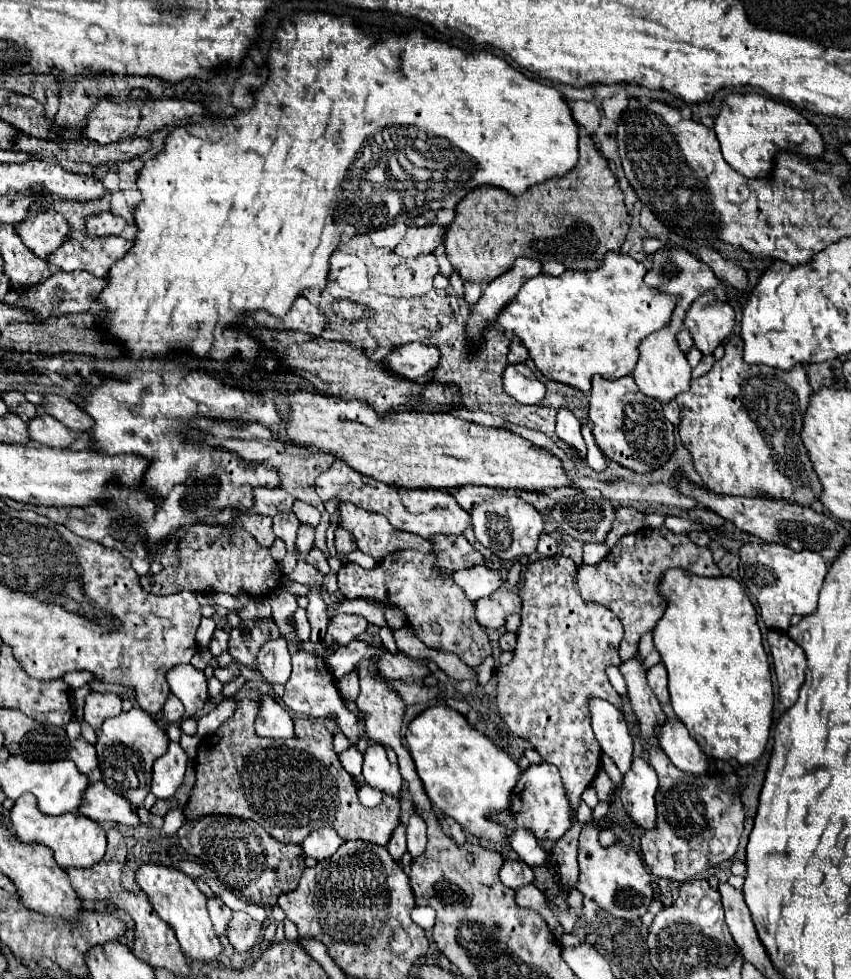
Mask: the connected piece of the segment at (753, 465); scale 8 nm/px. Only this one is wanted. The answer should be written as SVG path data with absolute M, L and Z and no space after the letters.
M735 335L725 343L723 359L715 361L713 369L691 381L689 391L677 395L681 409L679 435L683 445L691 451L695 469L699 471L707 489L725 495L765 495L773 499L787 499L799 505L819 505L821 485L811 469L807 453L803 449L799 431L801 419L807 411L811 397L811 385L807 381L805 365L795 365L789 371L759 369L743 361L743 337Z

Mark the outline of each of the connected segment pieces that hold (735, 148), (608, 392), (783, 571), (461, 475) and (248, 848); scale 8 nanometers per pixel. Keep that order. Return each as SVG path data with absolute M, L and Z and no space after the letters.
M731 93L723 99L719 115L713 125L725 161L739 173L747 177L767 177L773 165L773 155L777 149L787 149L803 153L809 157L823 155L823 141L817 131L799 111L791 105L775 101L759 93Z
M601 375L593 377L589 393L589 419L603 455L637 473L649 473L661 467L675 449L673 425L665 419L659 401L647 397L635 385L631 375L615 381L607 381Z
M745 543L739 551L739 581L755 595L761 619L769 629L787 631L791 615L809 615L815 611L817 595L827 575L825 559L809 549L793 551L779 543Z
M297 391L289 395L293 415L281 427L273 427L271 431L285 431L287 441L301 445L315 445L323 451L329 451L343 459L347 465L357 469L363 475L375 477L377 481L389 485L403 485L415 489L451 489L461 485L485 485L499 489L515 489L515 491L545 491L549 487L567 487L571 479L559 457L533 445L531 441L507 431L483 427L477 423L463 421L451 413L429 413L429 411L385 411L377 413L373 405L359 399L343 399L343 397L327 397L319 393Z
M207 815L195 823L185 823L179 829L181 847L195 855L215 873L215 879L233 893L239 893L251 903L275 905L279 895L295 889L305 869L305 853L301 845L275 841L255 821L229 817L229 815Z

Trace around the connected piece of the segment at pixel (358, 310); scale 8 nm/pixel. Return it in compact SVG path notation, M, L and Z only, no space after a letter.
M339 301L333 305L333 311L343 317L343 319L359 319L359 317L367 317L367 309L363 305L351 303L351 301Z

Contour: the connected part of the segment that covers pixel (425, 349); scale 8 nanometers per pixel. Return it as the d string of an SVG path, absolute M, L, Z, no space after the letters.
M405 343L399 345L391 355L387 355L383 363L391 369L391 373L397 373L399 377L417 379L423 375L433 377L439 359L441 359L441 351L435 345Z

